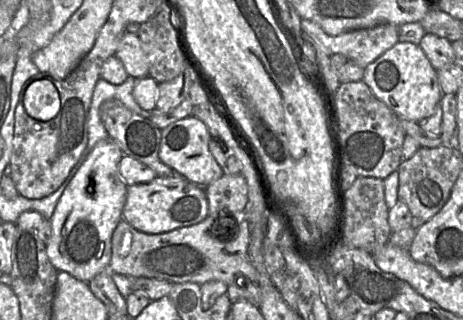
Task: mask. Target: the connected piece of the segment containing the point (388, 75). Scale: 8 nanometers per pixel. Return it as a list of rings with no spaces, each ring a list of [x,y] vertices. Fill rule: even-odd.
[[[397,42],[364,69],[362,80],[377,99],[390,108],[400,119],[420,122],[435,112],[440,104],[442,91],[437,71],[419,45]]]

